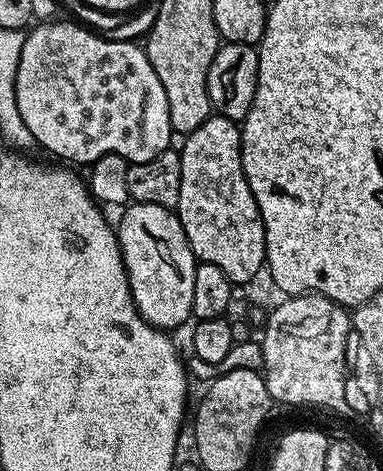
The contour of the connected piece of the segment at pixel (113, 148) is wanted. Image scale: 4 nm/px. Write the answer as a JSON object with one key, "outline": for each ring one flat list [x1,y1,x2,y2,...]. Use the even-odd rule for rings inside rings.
{"outline":[[61,19,34,23,25,32,23,54,19,58,17,105,23,126,31,130,34,145,38,149,46,148,51,155,61,159,58,161,73,166,88,166,103,158,103,154,119,154,130,164,151,162,151,158,170,151,168,143,173,127,167,93,163,91,163,82,159,82,159,74,155,74,144,47,129,40,96,36]]}

